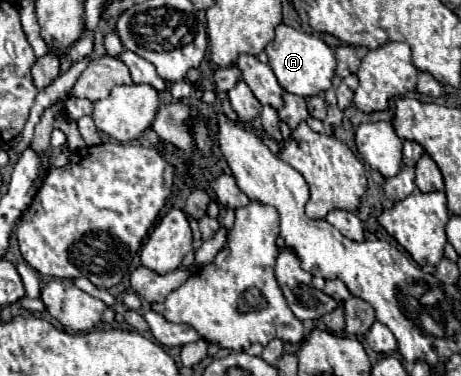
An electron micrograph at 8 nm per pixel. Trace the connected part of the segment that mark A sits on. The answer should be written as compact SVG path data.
M279 24L275 28L275 40L267 44L265 52L269 56L269 66L285 92L307 98L317 96L331 88L331 78L335 76L337 62L335 62L335 54L321 38L313 34L297 32L295 28L285 24Z

